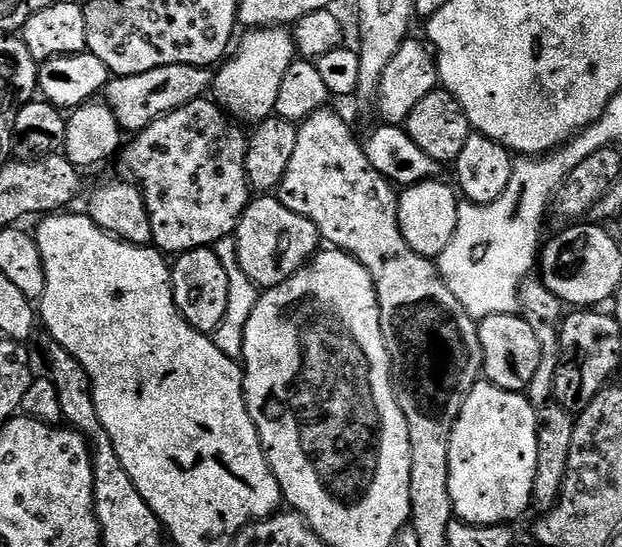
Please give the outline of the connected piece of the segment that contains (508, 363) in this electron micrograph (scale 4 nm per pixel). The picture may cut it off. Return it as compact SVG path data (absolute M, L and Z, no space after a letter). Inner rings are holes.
M519 314L484 316L478 321L477 327L481 372L486 383L496 384L498 388L510 392L523 392L530 389L533 378L541 371L539 359L542 358L543 352L539 349L540 333Z

